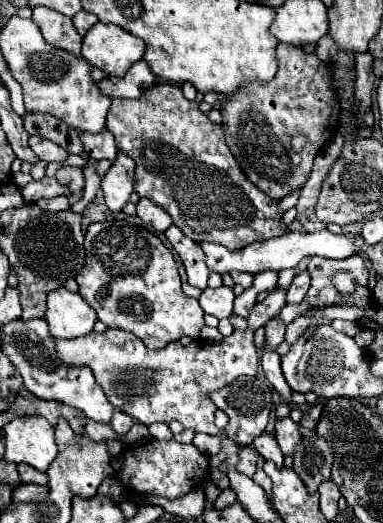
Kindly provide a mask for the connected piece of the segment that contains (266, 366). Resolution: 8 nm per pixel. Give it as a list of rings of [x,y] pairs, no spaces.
[[[265,349],[265,351],[263,351],[263,357],[261,357],[261,367],[263,367],[263,371],[265,371],[265,377],[267,377],[269,383],[273,385],[273,389],[283,397],[283,401],[285,401],[287,405],[293,405],[293,401],[291,401],[293,391],[289,389],[289,385],[287,385],[287,381],[285,381],[285,377],[283,377],[281,357],[279,357],[277,353]]]

